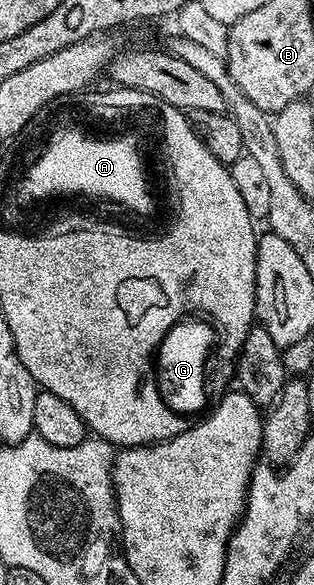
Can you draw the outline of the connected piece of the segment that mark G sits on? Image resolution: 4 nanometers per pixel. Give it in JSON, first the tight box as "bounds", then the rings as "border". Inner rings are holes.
{"bounds":[154,319,214,415],"border":[[[184,319],[160,340],[160,348],[154,358],[156,384],[160,386],[162,399],[174,411],[189,415],[205,412],[204,404],[208,401],[208,393],[204,390],[208,385],[208,356],[214,353],[212,333],[213,326],[207,320]]]}

